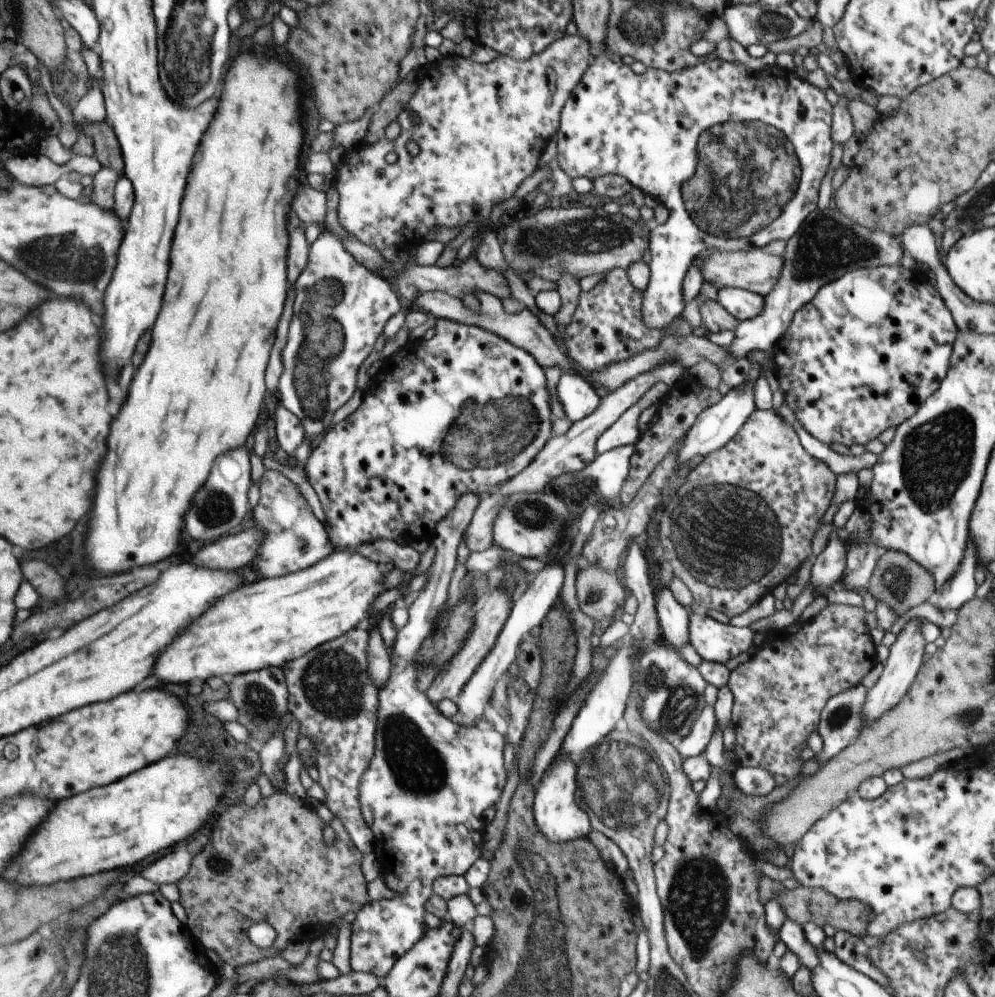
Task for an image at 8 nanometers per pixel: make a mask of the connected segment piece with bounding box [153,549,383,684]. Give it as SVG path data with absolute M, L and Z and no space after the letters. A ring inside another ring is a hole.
M355 549L337 550L325 560L321 559L315 566L296 573L289 573L281 578L275 577L271 580L259 577L249 580L248 583L243 583L239 588L236 588L235 592L229 592L229 596L225 596L225 600L217 600L217 604L213 604L213 608L209 610L209 614L205 612L205 616L201 616L201 620L197 620L197 624L193 624L193 628L185 628L185 632L181 632L181 640L175 640L173 648L167 648L165 652L161 652L161 660L157 660L157 668L153 670L153 674L159 678L159 682L165 682L165 684L189 684L193 680L205 682L211 676L225 676L225 679L229 680L229 676L232 678L241 673L260 671L264 668L279 667L283 669L287 663L292 663L295 659L300 659L323 644L347 635L349 630L356 629L357 622L361 622L367 616L369 604L381 590L383 590L381 588L381 570L379 570L377 562L362 557Z

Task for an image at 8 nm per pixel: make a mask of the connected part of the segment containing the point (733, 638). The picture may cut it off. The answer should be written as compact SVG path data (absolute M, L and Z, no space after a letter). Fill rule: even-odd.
M701 609L688 612L688 642L701 659L725 664L729 658L745 652L753 640L755 629L719 624Z

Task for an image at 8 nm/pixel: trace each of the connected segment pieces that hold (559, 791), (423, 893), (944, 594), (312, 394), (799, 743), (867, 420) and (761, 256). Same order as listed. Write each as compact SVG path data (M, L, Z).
M555 757L550 761L540 781L535 786L535 802L532 804L535 827L545 838L560 844L578 838L585 838L592 828L589 826L587 814L575 805L576 764L569 757Z
M472 492L461 495L448 516L441 519L431 532L430 540L434 548L434 557L432 558L431 566L429 566L427 572L424 573L425 581L423 587L406 601L406 610L408 614L406 624L402 628L396 628L394 643L389 650L390 662L392 664L390 675L387 678L388 681L386 682L386 685L378 692L379 706L377 707L375 755L373 755L371 762L368 764L368 767L364 770L364 774L361 775L360 778L360 813L364 817L364 820L369 824L371 832L375 837L375 847L372 852L381 866L381 878L385 880L387 887L395 892L395 895L391 899L371 901L368 905L361 907L356 912L356 919L352 924L350 961L353 971L371 973L380 981L383 980L384 976L388 974L388 971L395 966L396 960L407 954L407 952L421 940L425 932L425 924L423 924L423 914L425 914L423 902L431 896L431 884L433 884L437 878L441 878L445 875L464 875L471 864L473 864L473 861L479 858L479 854L481 854L481 830L483 830L483 820L481 820L481 816L483 816L483 810L489 808L489 806L494 806L495 800L499 798L501 788L503 788L503 784L505 784L505 770L503 770L503 760L501 760L503 738L501 738L500 733L496 730L479 730L476 726L462 727L453 721L452 718L447 720L447 718L443 718L443 715L437 714L437 710L433 708L433 704L431 704L431 701L426 694L419 692L419 690L415 688L415 666L413 666L413 662L411 662L413 656L415 656L415 652L417 652L417 648L421 646L423 638L431 632L437 634L437 620L439 614L441 614L441 608L444 606L445 599L447 598L447 585L449 584L449 579L455 566L456 550L462 540L462 534L471 520L473 511L477 508L478 500L478 494Z
M968 541L965 547L964 559L961 561L957 572L954 572L952 579L948 580L937 594L937 604L933 605L939 610L943 609L957 609L964 602L971 600L974 597L977 584L973 579L975 574L975 567L977 566L976 556L974 550L976 545Z
M323 230L310 246L310 259L295 284L296 298L289 324L286 345L281 352L283 373L280 377L279 404L285 405L303 421L306 438L313 448L333 427L335 412L345 406L357 392L357 372L367 354L373 351L373 342L381 334L385 322L399 312L397 295L385 278L369 272L345 248L333 233Z
M829 603L811 620L766 632L750 659L730 671L725 685L733 695L730 724L735 733L732 751L736 766L766 770L777 787L800 775L801 760L797 752L805 748L809 734L819 726L825 703L838 692L859 685L861 678L878 662L863 622L865 613L861 607Z
M879 265L869 268L860 268L843 274L830 283L821 285L821 288L815 293L815 296L805 306L795 311L789 326L785 329L778 342L777 365L773 372L777 380L778 388L783 394L784 404L787 405L799 421L803 430L817 438L819 442L829 444L839 442L843 446L851 444L862 444L869 442L873 436L879 436L887 428L895 428L904 420L915 414L919 405L929 398L939 388L940 382L945 378L947 366L952 351L952 344L957 334L957 328L951 320L952 313L948 307L941 302L935 287L927 284L925 276L917 268L905 269L897 265Z
M763 248L722 252L710 250L699 258L704 262L703 267L700 268L704 282L716 288L717 291L724 288L745 289L764 297L772 290L783 270L783 258L770 255Z

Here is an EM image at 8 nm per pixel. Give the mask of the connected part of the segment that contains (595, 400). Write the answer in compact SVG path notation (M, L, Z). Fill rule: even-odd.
M573 373L561 375L556 385L557 398L569 422L591 415L599 406L600 396L581 376Z

